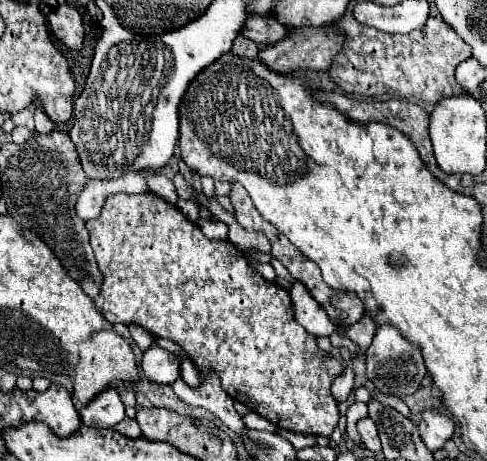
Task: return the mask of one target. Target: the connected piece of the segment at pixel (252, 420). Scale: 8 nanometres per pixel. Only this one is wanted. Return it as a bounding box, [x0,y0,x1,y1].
[241,412,277,430]

